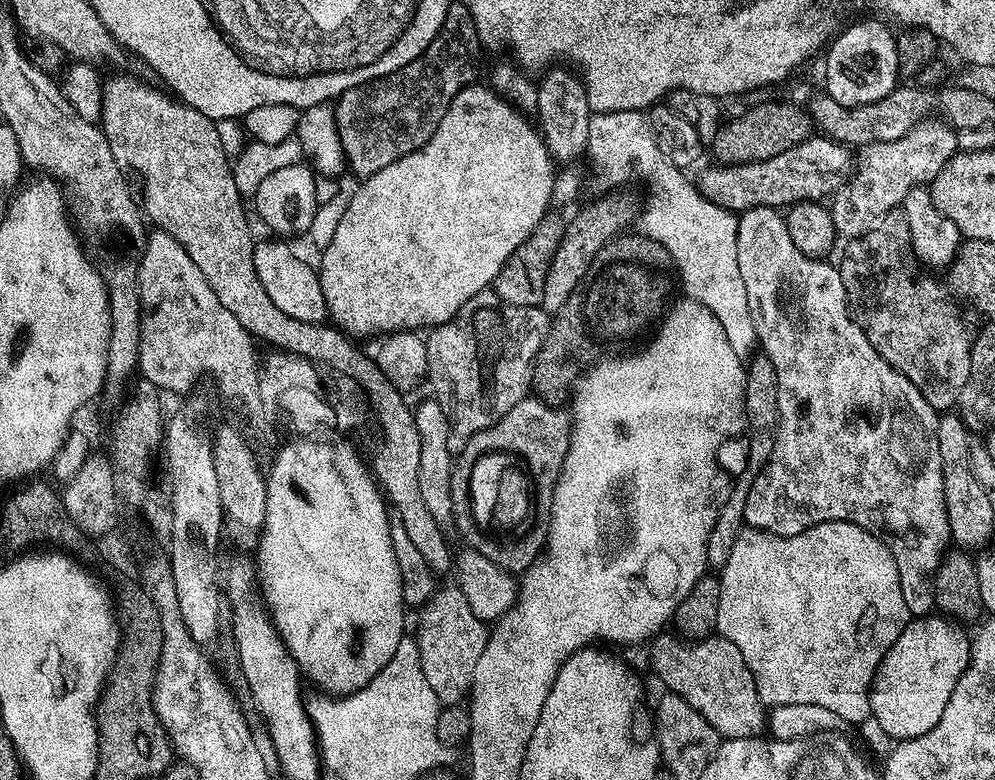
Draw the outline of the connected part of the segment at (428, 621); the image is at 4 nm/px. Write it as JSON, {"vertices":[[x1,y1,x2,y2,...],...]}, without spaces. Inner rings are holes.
{"vertices":[[458,586,451,587,437,587,432,599,419,609,420,625,414,633,420,651,422,674,426,674,430,690,434,690,444,706,459,705,471,693,474,666,478,666,478,658,482,658,482,650,486,650,490,631,489,625,480,620,474,610,470,610,466,594,462,594]]}

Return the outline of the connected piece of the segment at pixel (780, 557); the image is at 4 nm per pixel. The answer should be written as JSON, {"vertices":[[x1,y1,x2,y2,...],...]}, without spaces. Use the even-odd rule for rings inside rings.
{"vertices":[[845,520,834,522,822,522,802,534,793,536,775,536,769,532,763,532,757,528,745,527,738,534,734,546,730,552,730,558,724,564,720,577,720,601,718,602,718,622,716,632,724,636,738,650,742,650,742,658,754,674,754,682,758,686,758,694,765,706,777,704,793,704,794,702,810,702,810,706,826,706,826,710,834,710,838,718,845,725,860,724,872,715,870,698,872,697,872,683,876,677,878,666,882,658,894,646,898,634,907,626,910,613,906,606,906,598,903,597,900,585,900,571,896,565,896,559,888,545,874,532,867,532,862,526,851,524]]}

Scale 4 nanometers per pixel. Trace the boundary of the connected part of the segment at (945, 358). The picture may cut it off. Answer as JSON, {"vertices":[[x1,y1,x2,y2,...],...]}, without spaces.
{"vertices":[[903,211,891,212,872,227,872,236,862,234,861,237,864,240,863,330,868,335,868,341,880,351,880,355,906,373,923,390,926,402,930,402,937,413,944,414,955,409,970,378,973,333,968,333,955,306,934,281,928,280,925,284,915,284,912,281,912,276,908,273,912,235]]}

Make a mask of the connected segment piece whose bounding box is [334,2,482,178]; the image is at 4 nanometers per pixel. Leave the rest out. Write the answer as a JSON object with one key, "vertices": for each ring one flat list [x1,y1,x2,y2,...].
{"vertices":[[453,2,446,14,446,22,442,22,442,30,426,46,426,50,414,62,402,66,387,74,377,75,362,84,355,84,346,90,335,101,336,125,342,142,342,150,347,167,359,178,373,176,378,170,390,166,390,162,398,162,406,154,410,154,430,142,430,138,438,130,442,118,448,115,450,102,462,89,477,79,480,72,480,48,482,41,470,10,462,2]]}

